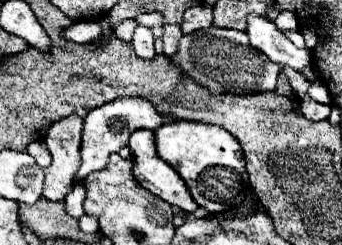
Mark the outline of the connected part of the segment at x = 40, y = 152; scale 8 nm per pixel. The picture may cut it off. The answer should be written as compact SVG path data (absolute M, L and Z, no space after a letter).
M33 141L29 147L27 147L27 153L37 161L37 165L39 167L49 167L49 161L51 161L51 157L49 157L49 149L45 149L45 143L43 141Z

